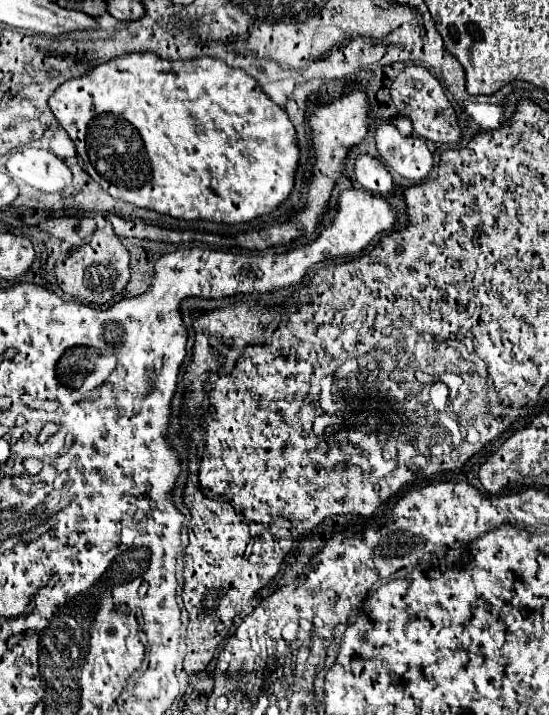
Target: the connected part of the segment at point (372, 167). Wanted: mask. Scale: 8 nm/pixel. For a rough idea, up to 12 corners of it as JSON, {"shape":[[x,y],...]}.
{"shape":[[370,155],[356,159],[364,189],[392,189],[392,175]]}

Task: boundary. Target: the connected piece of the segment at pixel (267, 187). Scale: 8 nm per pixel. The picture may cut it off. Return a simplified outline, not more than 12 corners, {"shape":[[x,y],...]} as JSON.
{"shape":[[128,55],[48,99],[114,199],[238,225],[292,121],[220,59]]}

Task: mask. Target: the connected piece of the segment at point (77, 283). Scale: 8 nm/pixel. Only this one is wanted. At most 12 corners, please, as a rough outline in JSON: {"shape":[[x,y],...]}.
{"shape":[[112,225],[56,265],[58,285],[100,307],[130,279]]}

